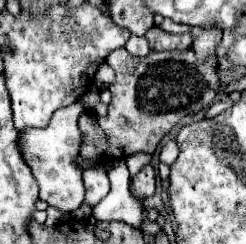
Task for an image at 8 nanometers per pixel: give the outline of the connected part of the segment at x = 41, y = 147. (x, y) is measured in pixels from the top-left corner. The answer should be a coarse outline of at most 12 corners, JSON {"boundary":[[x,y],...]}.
{"boundary":[[84,96],[54,112],[48,128],[20,132],[20,152],[40,198],[72,214],[84,200],[74,158]]}

